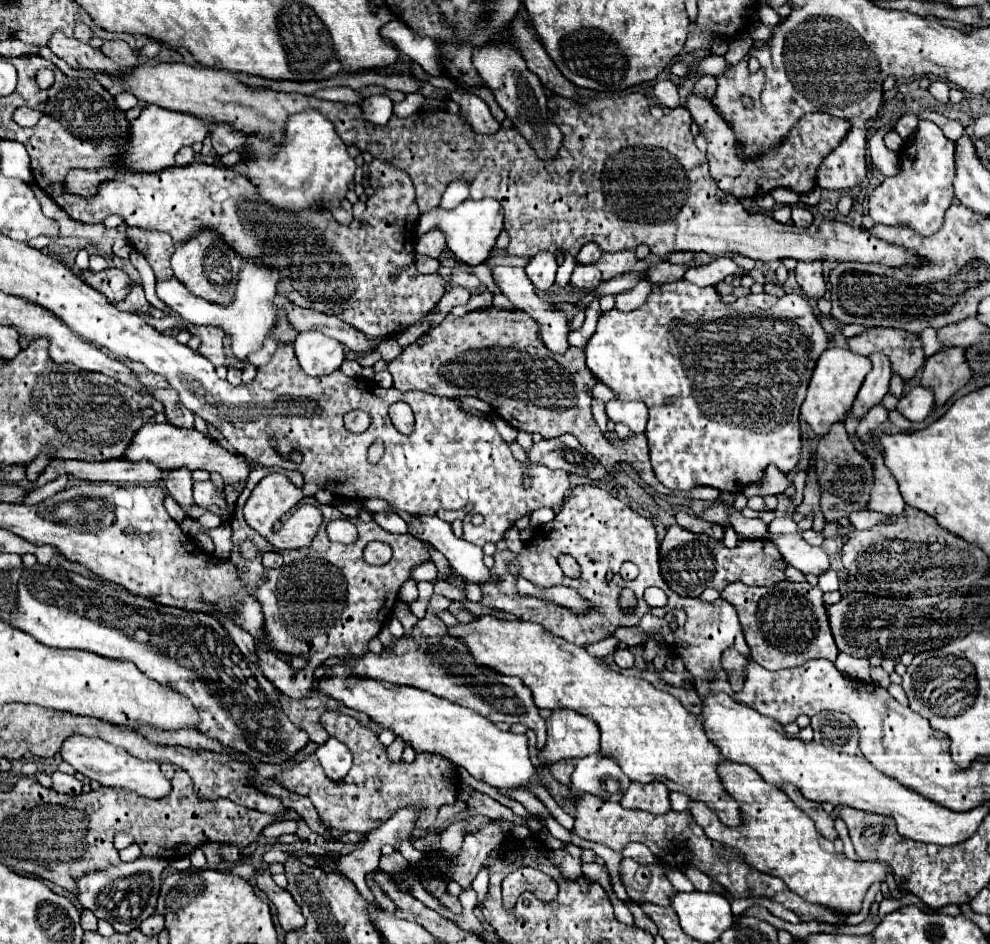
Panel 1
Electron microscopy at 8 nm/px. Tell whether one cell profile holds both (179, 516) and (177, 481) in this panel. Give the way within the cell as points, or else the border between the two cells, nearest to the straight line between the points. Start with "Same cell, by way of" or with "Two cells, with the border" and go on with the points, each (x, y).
Two cells, with the border (170, 495), (188, 512)

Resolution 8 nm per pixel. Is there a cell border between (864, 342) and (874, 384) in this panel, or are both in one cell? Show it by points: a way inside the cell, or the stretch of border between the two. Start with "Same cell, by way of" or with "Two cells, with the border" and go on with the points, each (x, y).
Two cells, with the border (868, 356), (878, 352), (884, 353), (891, 362), (892, 374)

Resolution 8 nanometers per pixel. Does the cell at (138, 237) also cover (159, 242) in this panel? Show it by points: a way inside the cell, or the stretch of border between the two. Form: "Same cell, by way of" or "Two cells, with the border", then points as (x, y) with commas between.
Same cell, by way of (153, 239)

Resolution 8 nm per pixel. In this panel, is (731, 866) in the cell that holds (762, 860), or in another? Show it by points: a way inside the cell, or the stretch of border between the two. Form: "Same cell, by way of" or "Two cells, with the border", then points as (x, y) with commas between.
Two cells, with the border (737, 854), (741, 856), (741, 859), (750, 868), (767, 875), (777, 876), (793, 893), (802, 897), (805, 901), (826, 905), (827, 907)

